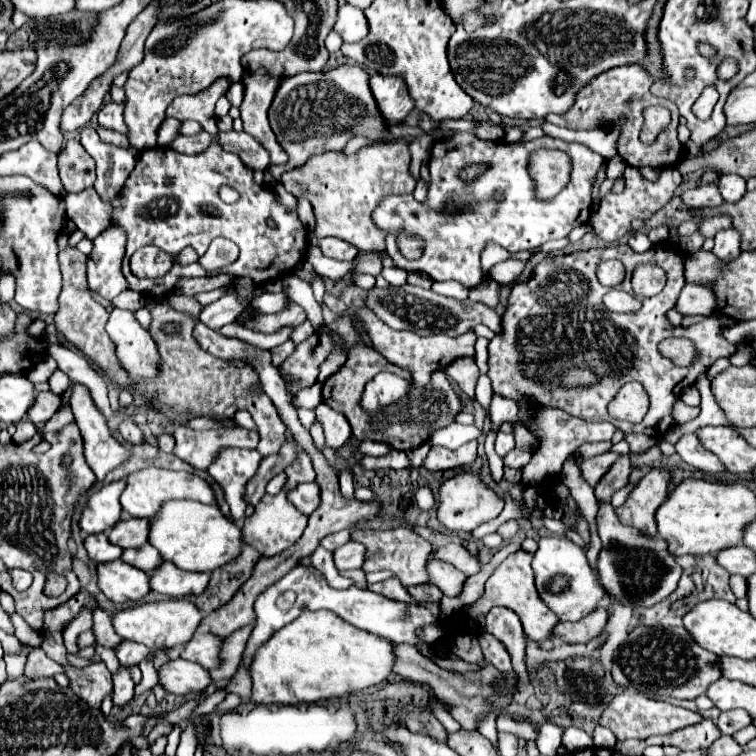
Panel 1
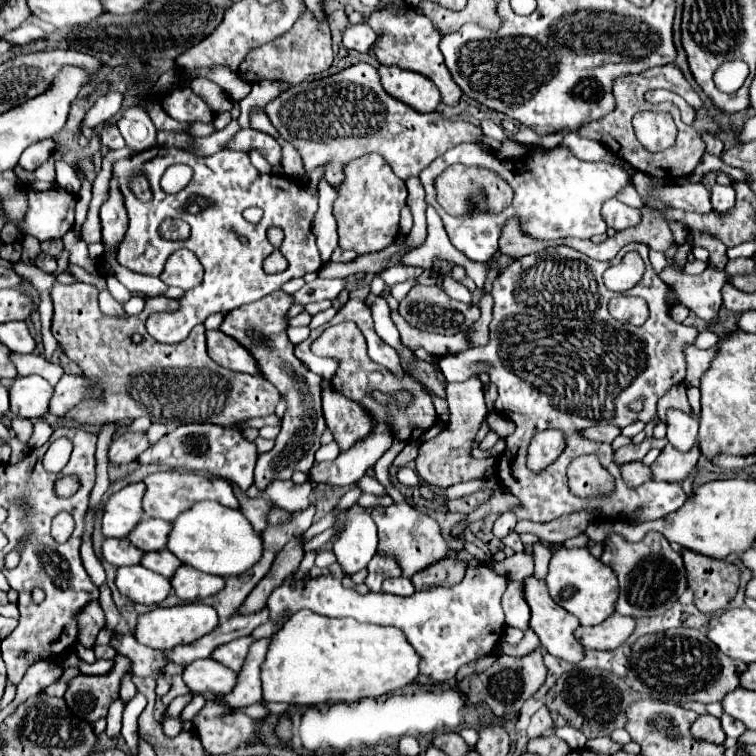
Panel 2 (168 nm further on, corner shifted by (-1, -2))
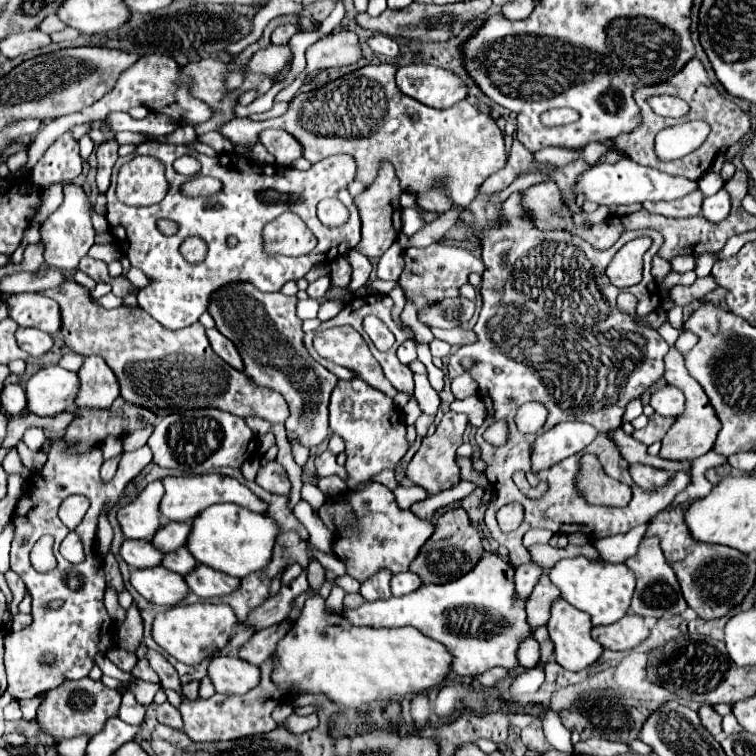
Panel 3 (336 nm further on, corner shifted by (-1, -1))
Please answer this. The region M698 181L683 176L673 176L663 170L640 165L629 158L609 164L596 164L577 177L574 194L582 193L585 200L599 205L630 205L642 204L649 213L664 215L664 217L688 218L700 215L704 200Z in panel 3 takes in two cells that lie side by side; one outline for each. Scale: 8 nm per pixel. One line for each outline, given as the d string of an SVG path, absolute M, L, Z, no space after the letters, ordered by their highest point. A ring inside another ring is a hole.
M629 158L620 159L619 162L609 164L596 164L577 177L574 194L582 193L585 200L593 201L599 205L630 205L644 203L645 201L671 201L681 199L699 188L698 181L683 176L673 176L663 170L640 165Z
M696 189L693 193L674 199L671 201L645 201L642 203L642 208L649 213L664 215L664 217L688 218L694 215L700 215L701 206L704 197L700 189Z

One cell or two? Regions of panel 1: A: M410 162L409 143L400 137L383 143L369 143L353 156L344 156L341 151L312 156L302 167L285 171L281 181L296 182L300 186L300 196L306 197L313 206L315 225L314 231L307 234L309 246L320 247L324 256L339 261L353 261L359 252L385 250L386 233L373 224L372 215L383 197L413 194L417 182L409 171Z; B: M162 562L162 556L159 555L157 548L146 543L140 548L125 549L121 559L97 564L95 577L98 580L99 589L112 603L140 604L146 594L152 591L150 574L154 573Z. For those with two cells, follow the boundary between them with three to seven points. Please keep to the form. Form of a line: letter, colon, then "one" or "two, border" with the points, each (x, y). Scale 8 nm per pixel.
A: two, border (314, 231), (317, 237), (332, 236), (344, 239), (354, 245), (359, 251)
B: two, border (121, 559), (135, 566), (149, 575)

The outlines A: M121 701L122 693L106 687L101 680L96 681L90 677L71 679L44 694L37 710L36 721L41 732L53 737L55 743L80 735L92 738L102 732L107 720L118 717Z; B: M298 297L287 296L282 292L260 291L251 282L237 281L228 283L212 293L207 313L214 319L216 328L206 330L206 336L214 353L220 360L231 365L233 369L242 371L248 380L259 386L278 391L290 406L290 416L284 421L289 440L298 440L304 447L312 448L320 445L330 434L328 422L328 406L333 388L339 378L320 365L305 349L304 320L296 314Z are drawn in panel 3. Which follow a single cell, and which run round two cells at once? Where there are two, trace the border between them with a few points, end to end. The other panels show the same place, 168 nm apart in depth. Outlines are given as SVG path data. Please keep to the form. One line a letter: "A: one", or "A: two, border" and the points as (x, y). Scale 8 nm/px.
A: one
B: two, border (215, 328), (236, 349), (242, 360), (242, 370)

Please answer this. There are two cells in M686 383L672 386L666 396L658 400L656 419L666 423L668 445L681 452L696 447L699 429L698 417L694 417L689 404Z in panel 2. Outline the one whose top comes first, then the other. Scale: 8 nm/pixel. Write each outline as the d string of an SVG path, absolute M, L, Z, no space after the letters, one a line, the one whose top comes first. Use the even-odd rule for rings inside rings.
M681 383L676 386L672 386L668 390L666 396L663 396L658 400L656 419L661 419L664 423L667 422L667 411L675 409L680 412L684 412L687 415L693 415L693 410L689 404L687 396L686 383Z
M679 410L667 411L666 437L668 445L681 452L689 452L696 447L699 429L698 417Z

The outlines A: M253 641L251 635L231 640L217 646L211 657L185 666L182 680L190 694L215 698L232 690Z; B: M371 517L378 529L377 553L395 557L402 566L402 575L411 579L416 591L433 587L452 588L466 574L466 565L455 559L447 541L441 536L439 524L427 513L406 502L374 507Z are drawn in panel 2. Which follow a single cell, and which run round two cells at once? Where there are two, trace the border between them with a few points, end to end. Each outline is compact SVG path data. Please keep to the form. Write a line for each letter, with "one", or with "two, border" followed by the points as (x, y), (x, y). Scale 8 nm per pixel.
A: two, border (209, 657), (224, 665), (238, 672)
B: two, border (452, 554), (421, 569), (409, 578)

